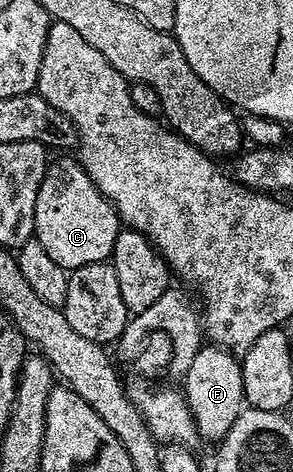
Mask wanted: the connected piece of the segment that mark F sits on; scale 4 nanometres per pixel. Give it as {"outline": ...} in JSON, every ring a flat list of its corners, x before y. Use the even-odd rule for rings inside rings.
{"outline":[[204,344,199,347,193,364,189,364,189,372,181,379,181,389,187,396,198,437,208,438,212,444,222,442,229,428,233,428,233,420,245,409,243,367,240,359,222,346]]}

